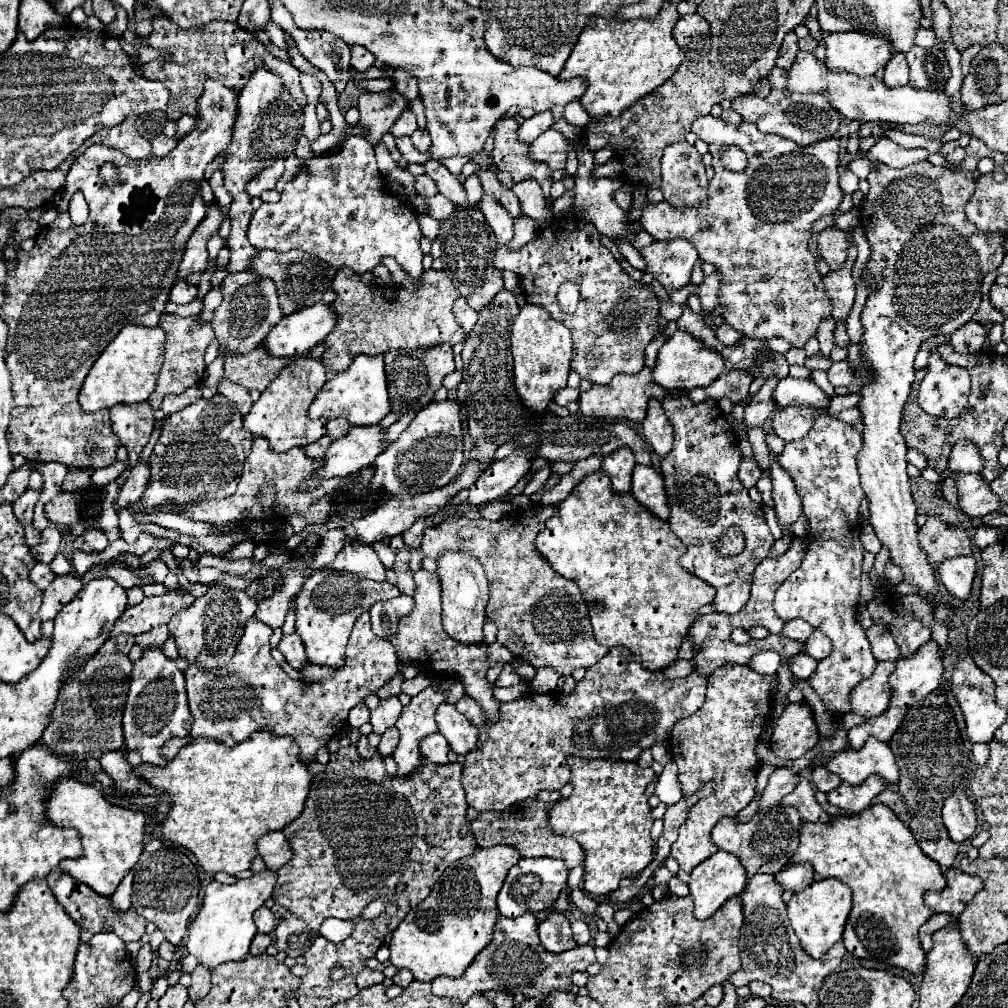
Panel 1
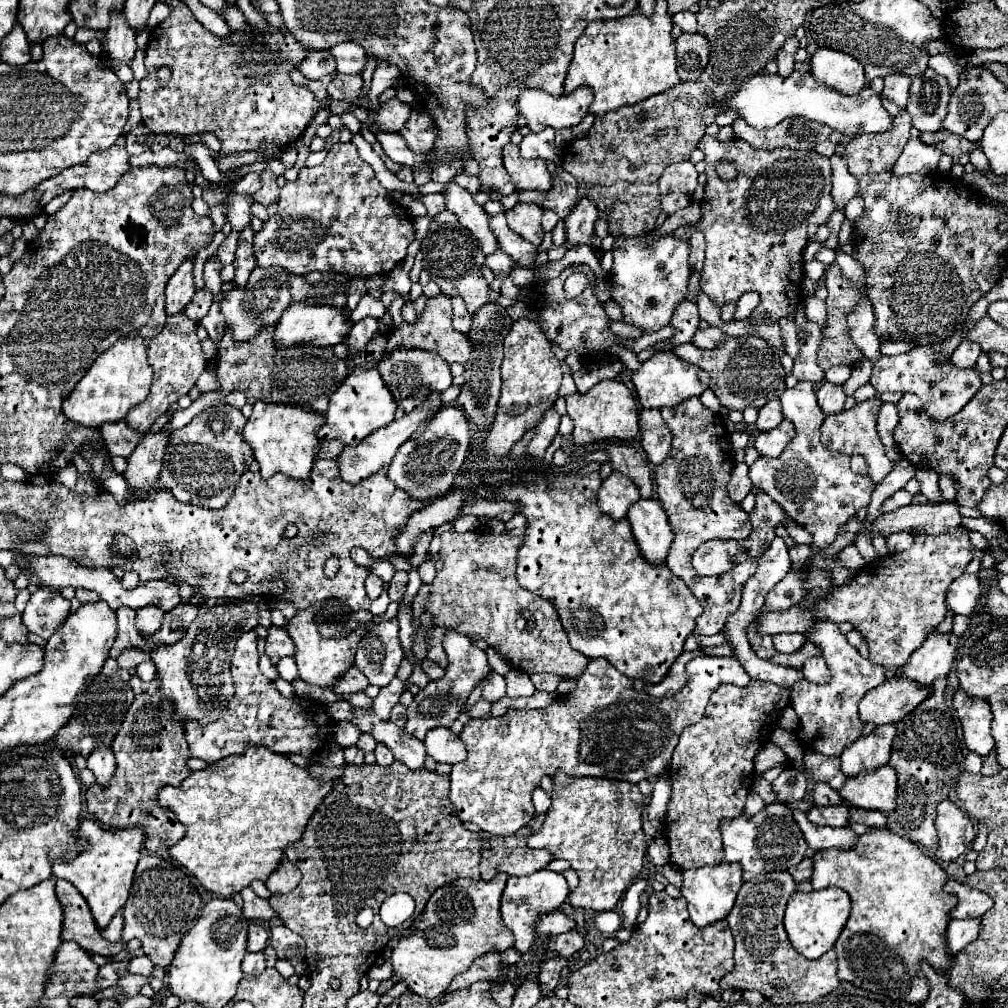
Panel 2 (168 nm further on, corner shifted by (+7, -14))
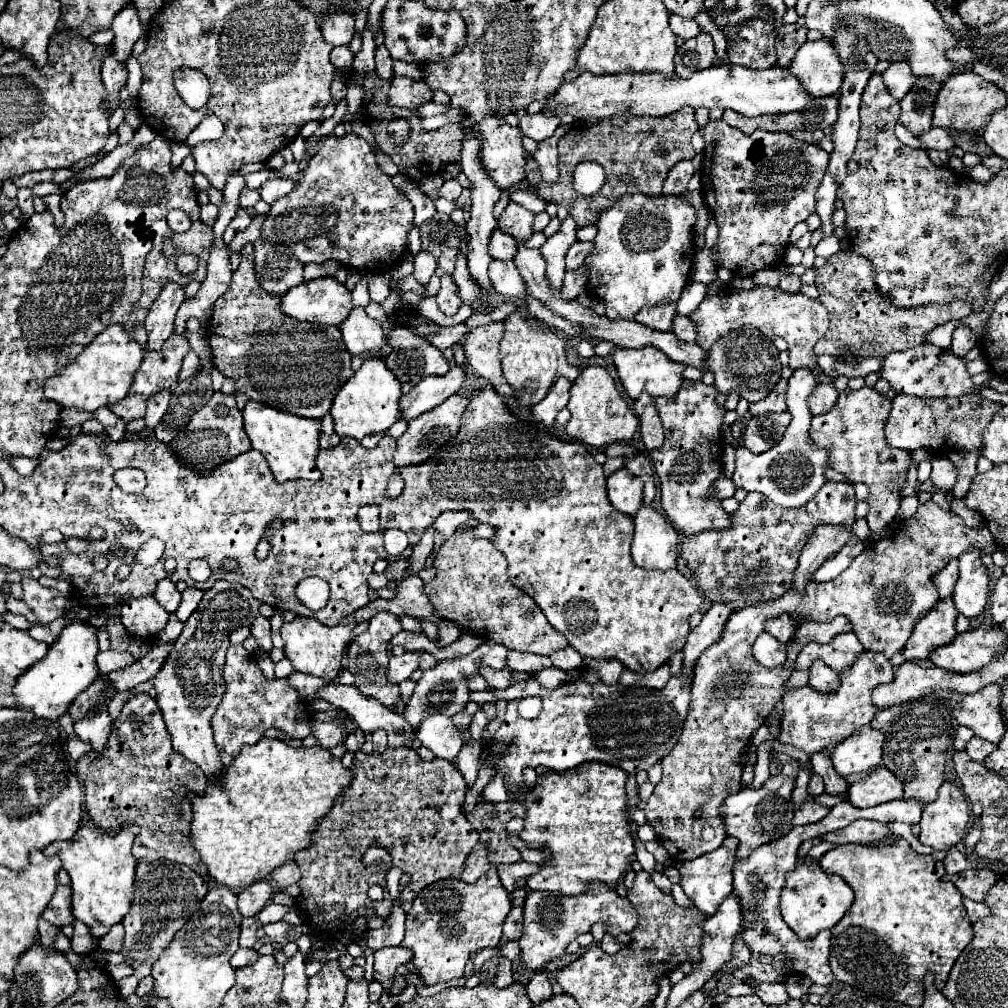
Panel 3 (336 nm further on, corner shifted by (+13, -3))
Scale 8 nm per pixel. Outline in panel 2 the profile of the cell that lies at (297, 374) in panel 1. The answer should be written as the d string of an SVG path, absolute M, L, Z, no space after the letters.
M257 401L243 429L243 437L251 445L255 459L261 465L261 477L269 479L275 473L285 473L291 479L309 479L315 455L319 451L317 431L323 423L325 419L319 413L291 405L265 405Z

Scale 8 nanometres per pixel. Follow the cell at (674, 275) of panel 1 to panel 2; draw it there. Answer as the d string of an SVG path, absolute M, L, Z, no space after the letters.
M617 235L611 253L611 299L619 303L623 321L645 333L653 333L665 327L673 315L673 307L687 299L687 285L691 275L689 241L677 239L673 235L661 235L657 241L645 245L645 235Z

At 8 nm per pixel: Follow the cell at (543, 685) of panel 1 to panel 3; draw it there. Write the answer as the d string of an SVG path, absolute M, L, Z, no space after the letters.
M571 646L565 648L565 650L553 652L549 658L551 658L553 666L563 670L563 672L571 672L571 670L583 666L583 656L579 656L579 652L575 652Z

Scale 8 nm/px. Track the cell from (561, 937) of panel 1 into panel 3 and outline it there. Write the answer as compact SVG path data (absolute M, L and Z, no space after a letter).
M539 970L535 972L535 976L531 978L531 982L527 984L527 996L531 998L533 1004L539 1004L543 1000L547 1000L547 996L551 998L551 980L549 980L549 972L547 970Z

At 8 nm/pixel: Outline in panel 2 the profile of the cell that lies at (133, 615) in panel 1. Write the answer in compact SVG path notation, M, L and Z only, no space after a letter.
M181 603L179 607L169 611L169 615L163 617L163 629L157 635L153 635L153 639L145 639L145 641L163 641L167 645L177 643L185 635L185 631L189 629L197 613L199 613L199 607L191 603Z

